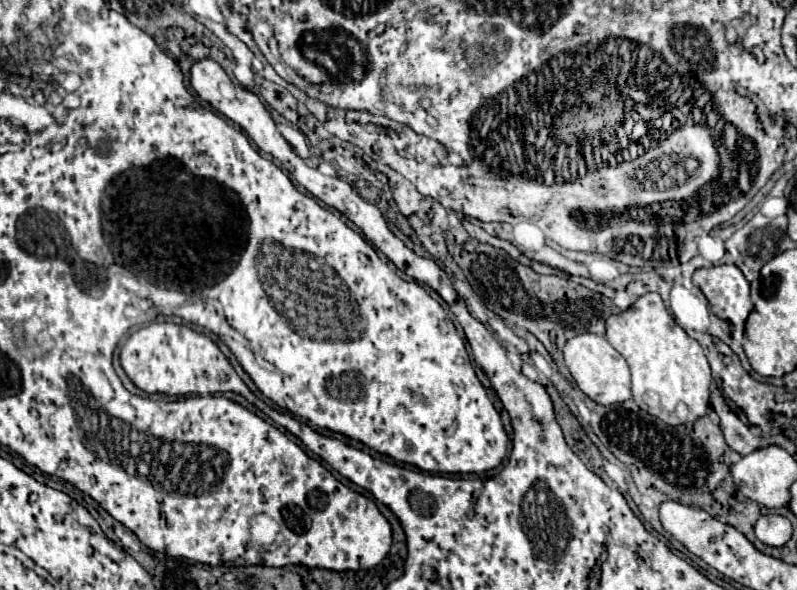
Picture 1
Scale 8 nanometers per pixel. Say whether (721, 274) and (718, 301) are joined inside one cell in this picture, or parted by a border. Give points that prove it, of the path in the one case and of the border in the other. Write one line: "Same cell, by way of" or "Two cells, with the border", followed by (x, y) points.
Same cell, by way of (716, 287)

